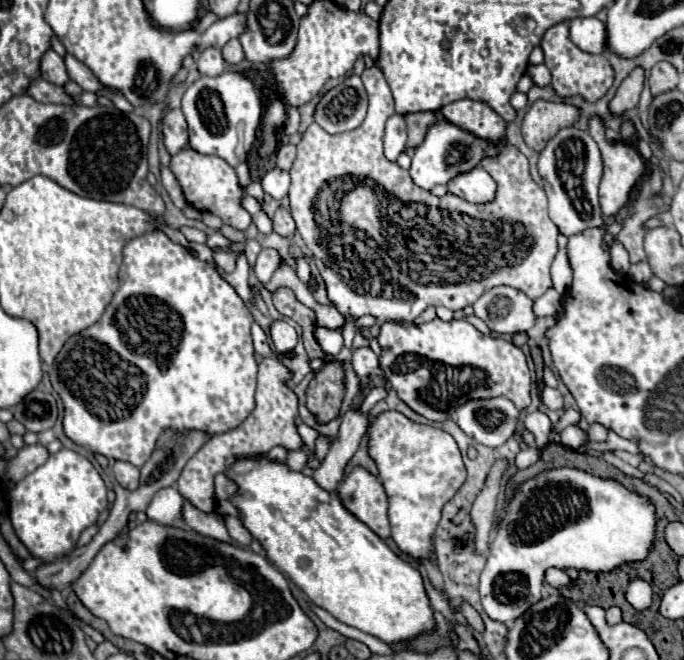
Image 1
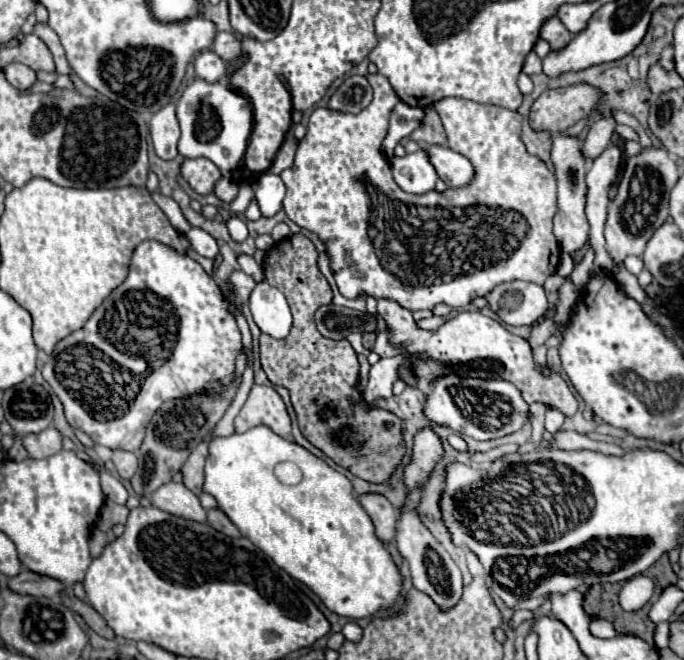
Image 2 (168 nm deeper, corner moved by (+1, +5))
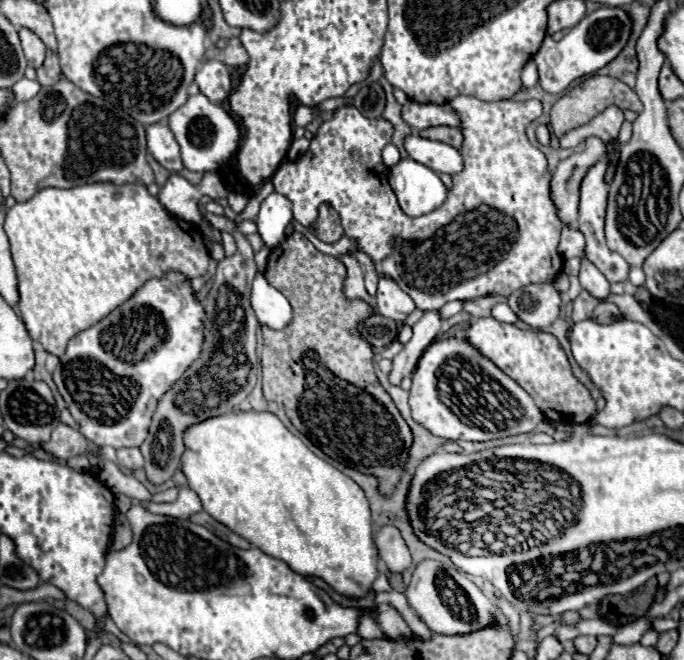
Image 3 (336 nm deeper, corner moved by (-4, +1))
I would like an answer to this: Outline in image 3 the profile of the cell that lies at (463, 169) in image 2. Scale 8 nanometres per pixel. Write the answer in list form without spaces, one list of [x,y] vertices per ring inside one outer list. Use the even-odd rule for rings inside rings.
[[[408,135],[408,137],[404,137],[404,149],[408,151],[408,155],[414,161],[430,167],[436,173],[456,175],[464,167],[458,149],[454,149],[448,143],[424,139],[424,137],[418,137],[418,135]]]

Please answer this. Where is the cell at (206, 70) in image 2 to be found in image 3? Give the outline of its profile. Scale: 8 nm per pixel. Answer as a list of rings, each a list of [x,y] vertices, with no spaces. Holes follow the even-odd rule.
[[[218,59],[204,61],[202,67],[196,71],[194,83],[198,85],[202,95],[212,99],[212,103],[222,103],[230,95],[230,89],[232,89],[230,87],[230,71]]]

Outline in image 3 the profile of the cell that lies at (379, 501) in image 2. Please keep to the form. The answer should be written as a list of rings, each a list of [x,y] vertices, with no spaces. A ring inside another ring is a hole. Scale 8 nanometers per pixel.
[[[382,527],[376,537],[376,549],[380,555],[380,561],[384,561],[384,565],[388,567],[390,573],[404,573],[410,563],[410,551],[406,547],[406,543],[400,537],[400,531],[394,527]]]

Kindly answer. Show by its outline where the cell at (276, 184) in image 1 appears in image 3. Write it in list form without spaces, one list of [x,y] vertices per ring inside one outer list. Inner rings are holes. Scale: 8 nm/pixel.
[[[270,193],[260,203],[260,213],[256,217],[258,233],[266,247],[276,247],[286,239],[286,227],[292,223],[292,203],[280,195]]]

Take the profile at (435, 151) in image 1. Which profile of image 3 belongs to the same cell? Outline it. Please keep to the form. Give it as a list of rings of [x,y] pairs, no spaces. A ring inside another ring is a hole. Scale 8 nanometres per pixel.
[[[414,159],[398,161],[388,171],[388,183],[406,215],[420,217],[432,213],[446,199],[446,187],[440,177]]]

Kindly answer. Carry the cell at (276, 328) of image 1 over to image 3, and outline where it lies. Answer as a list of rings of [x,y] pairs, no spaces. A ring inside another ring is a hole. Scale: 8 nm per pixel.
[[[258,273],[252,283],[250,305],[258,321],[270,329],[284,329],[292,321],[292,307],[288,299],[278,289],[274,289],[262,273]]]

